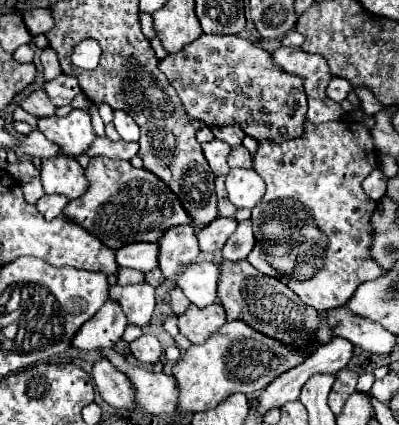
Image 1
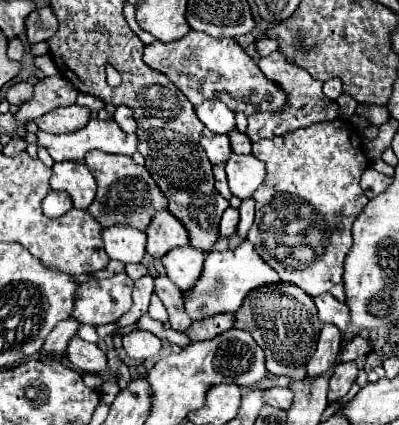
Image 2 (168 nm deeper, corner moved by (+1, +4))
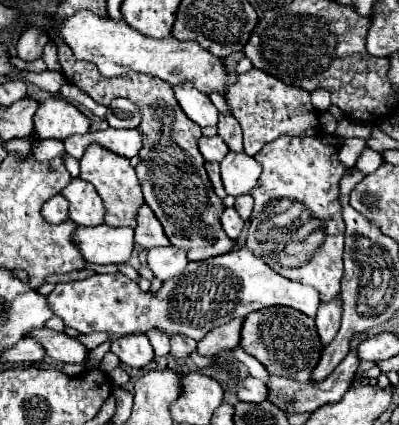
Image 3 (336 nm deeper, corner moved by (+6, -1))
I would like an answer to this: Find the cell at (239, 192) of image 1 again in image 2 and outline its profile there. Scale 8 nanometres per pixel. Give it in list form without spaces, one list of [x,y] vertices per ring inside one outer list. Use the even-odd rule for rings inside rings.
[[[231,155],[227,159],[229,189],[235,197],[247,199],[265,179],[265,163],[253,155]]]

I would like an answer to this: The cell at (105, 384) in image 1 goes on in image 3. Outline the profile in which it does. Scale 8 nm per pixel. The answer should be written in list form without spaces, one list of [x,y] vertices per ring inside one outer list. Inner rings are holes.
[[[40,328],[32,332],[32,336],[44,346],[46,354],[64,364],[84,364],[88,356],[88,348],[76,338],[70,338],[62,332],[54,332],[48,328]]]

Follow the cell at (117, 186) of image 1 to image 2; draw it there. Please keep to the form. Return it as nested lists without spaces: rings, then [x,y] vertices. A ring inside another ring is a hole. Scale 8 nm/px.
[[[89,151],[85,155],[85,165],[93,173],[97,181],[97,197],[87,209],[99,223],[101,227],[105,225],[133,225],[139,231],[145,231],[147,225],[151,223],[151,217],[159,209],[167,209],[167,199],[155,185],[153,177],[149,171],[141,165],[137,165],[131,157],[127,155],[109,155],[103,151]]]

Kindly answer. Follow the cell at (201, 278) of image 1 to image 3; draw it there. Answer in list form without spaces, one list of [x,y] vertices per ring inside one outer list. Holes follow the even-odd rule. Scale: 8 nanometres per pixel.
[[[166,246],[166,248],[152,248],[148,252],[148,266],[154,272],[154,276],[162,282],[166,282],[168,278],[176,278],[180,276],[186,266],[188,266],[188,258],[186,258],[186,250],[176,248],[176,246]]]

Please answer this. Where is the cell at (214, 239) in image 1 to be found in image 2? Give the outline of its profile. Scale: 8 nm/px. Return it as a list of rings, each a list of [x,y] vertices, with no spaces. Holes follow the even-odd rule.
[[[229,207],[225,213],[223,213],[223,219],[221,219],[221,227],[219,227],[219,233],[221,237],[229,237],[237,231],[237,223],[239,223],[239,211]]]

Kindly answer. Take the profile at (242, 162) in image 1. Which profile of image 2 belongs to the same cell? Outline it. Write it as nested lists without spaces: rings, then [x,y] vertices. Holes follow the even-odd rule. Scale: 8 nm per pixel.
[[[231,129],[229,139],[231,139],[233,153],[239,153],[239,155],[249,155],[251,153],[251,141],[245,133],[239,133],[237,129]]]

